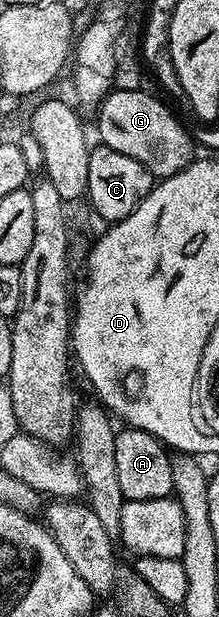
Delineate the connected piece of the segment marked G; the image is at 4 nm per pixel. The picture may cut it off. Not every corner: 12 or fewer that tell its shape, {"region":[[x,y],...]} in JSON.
{"region":[[144,90],[99,103],[98,141],[162,180],[193,161],[191,138]]}

